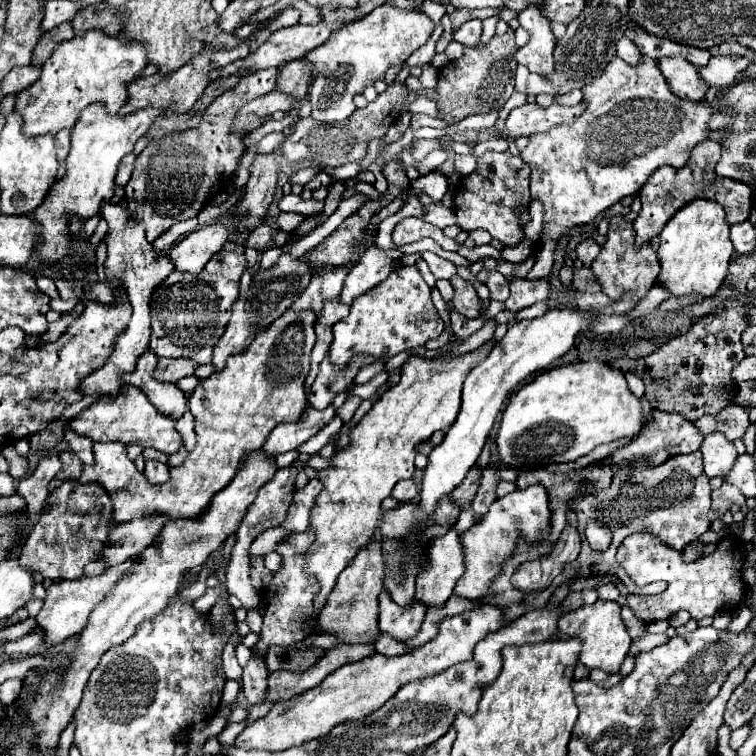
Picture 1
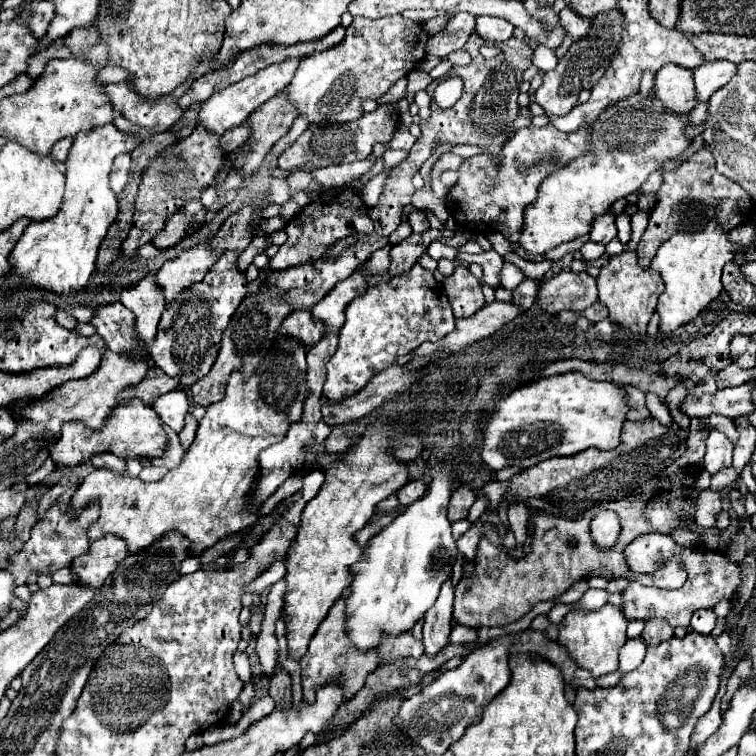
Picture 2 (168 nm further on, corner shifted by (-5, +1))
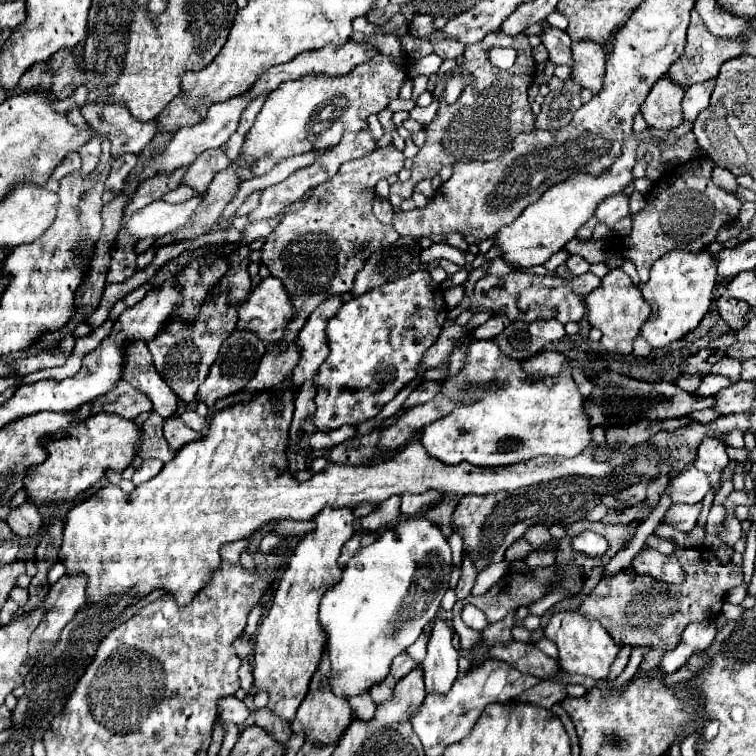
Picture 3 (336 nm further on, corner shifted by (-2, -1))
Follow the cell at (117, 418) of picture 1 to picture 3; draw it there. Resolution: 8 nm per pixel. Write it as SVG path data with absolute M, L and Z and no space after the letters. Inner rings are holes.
M98 413L84 423L74 425L68 437L46 439L48 459L40 465L28 469L24 479L24 489L30 501L36 503L58 503L70 501L84 489L94 487L94 483L104 475L106 469L122 473L136 457L136 439L140 439L140 425L132 419L124 419L112 413Z

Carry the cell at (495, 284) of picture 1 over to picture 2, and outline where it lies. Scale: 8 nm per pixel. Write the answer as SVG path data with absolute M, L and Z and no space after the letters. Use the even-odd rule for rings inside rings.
M483 251L479 255L467 255L467 253L459 253L457 255L459 261L467 261L467 263L476 263L483 267L483 273L485 273L485 283L491 285L493 289L499 287L499 271L501 271L501 265L503 265L503 259L499 253L495 251Z

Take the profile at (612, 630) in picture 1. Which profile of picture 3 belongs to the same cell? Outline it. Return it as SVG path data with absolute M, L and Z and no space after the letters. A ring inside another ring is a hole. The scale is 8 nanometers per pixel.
M566 611L566 613L554 613L546 625L544 635L556 643L558 647L558 663L560 669L570 675L586 675L592 679L606 679L610 673L610 665L620 653L620 643L608 635L608 631L602 627L596 619L586 619L578 611Z

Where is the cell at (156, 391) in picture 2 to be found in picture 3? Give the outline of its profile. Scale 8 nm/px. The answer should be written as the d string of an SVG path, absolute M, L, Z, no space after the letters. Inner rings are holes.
M128 391L124 395L104 395L92 401L92 413L116 413L124 419L134 419L150 409L152 403L148 403L148 397L140 395L140 391Z

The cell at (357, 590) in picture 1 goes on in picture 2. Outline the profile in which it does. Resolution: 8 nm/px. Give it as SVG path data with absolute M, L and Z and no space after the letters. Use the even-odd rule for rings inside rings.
M339 599L327 619L319 625L317 633L313 635L309 643L309 651L301 659L301 677L303 677L303 701L313 703L315 701L315 689L319 685L337 681L343 685L343 697L349 701L357 695L357 691L365 685L365 677L375 671L375 665L379 661L377 653L355 653L351 649L351 641L347 641L347 635L343 633L343 599Z

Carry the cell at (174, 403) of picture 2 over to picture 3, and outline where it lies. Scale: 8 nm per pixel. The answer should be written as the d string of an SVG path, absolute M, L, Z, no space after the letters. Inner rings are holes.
M172 415L172 419L166 419L166 423L164 423L164 437L168 439L170 449L178 451L186 443L200 439L200 433L192 431L188 425L184 425L184 421L178 415Z

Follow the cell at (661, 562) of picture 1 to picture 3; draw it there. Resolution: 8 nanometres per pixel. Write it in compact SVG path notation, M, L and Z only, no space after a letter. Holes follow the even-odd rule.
M676 547L674 555L678 557L682 569L686 571L686 581L682 585L666 585L660 581L654 581L652 577L636 577L632 575L632 571L620 571L614 577L602 577L602 581L598 583L598 587L582 601L582 605L578 607L578 611L582 615L586 615L588 619L598 619L606 631L616 639L616 643L620 645L650 645L650 647L662 647L666 651L674 649L676 643L682 637L682 631L688 623L694 621L704 621L704 619L714 619L720 615L722 603L726 599L726 593L740 585L744 581L742 569L734 563L720 563L716 559L716 555L710 549L688 549L688 547Z

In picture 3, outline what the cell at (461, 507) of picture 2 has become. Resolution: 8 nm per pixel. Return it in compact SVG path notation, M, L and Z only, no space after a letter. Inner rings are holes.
M450 497L450 499L440 501L436 507L428 509L428 511L424 513L432 523L436 523L438 527L442 527L442 533L444 533L446 537L452 535L452 511L454 511L456 503L458 503L458 499L456 499L456 497Z

